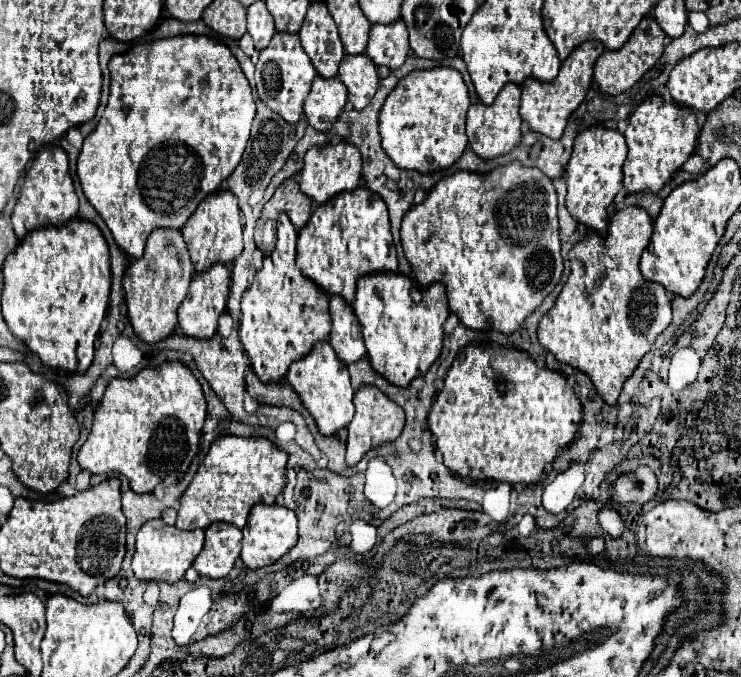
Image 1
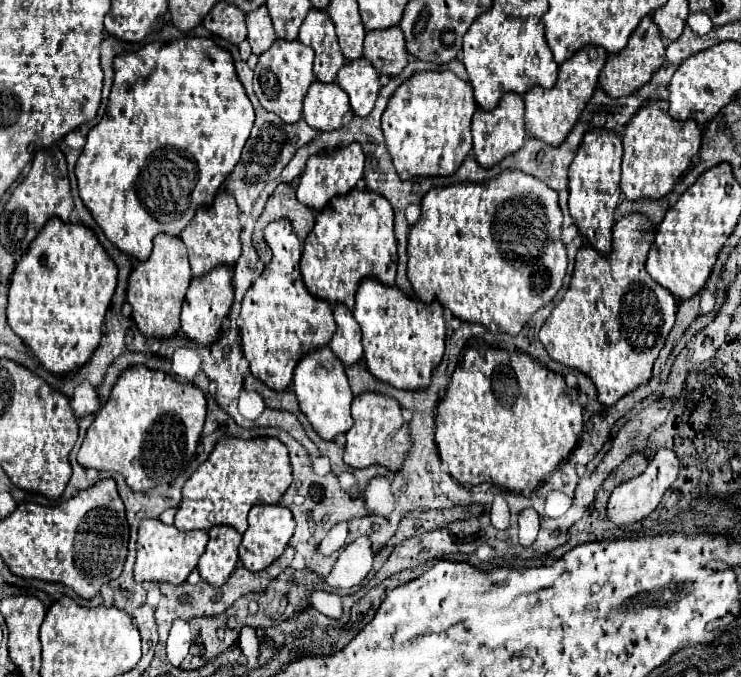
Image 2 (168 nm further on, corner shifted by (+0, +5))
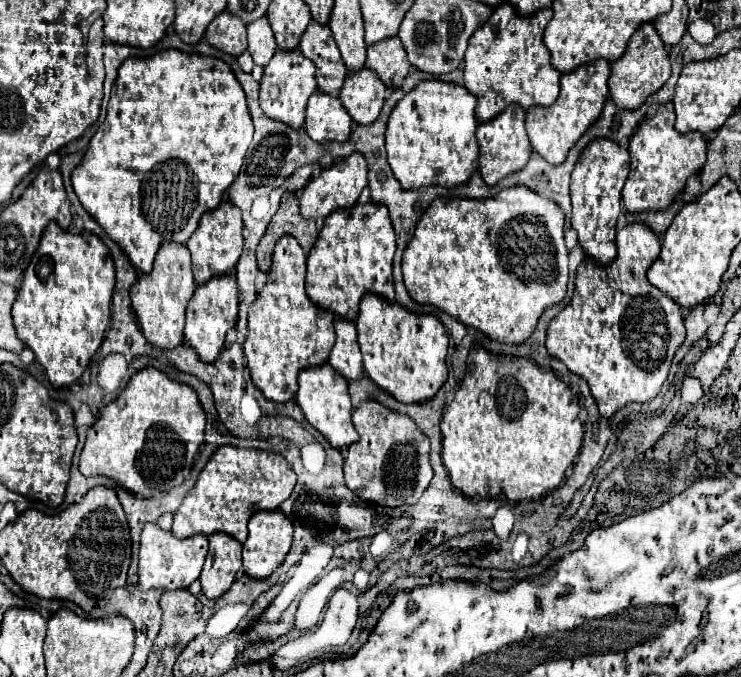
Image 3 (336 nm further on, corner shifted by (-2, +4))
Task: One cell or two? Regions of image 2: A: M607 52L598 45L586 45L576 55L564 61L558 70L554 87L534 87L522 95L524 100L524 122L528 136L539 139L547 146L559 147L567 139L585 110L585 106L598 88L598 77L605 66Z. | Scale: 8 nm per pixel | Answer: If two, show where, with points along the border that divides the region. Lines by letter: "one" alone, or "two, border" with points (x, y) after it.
A: one

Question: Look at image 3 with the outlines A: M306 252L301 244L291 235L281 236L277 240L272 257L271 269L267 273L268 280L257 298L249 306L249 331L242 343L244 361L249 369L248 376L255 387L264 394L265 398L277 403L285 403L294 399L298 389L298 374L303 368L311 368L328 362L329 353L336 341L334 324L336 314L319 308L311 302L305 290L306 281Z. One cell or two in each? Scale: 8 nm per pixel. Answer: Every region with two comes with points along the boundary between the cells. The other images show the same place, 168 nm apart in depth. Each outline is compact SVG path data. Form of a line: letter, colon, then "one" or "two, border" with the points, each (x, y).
A: one

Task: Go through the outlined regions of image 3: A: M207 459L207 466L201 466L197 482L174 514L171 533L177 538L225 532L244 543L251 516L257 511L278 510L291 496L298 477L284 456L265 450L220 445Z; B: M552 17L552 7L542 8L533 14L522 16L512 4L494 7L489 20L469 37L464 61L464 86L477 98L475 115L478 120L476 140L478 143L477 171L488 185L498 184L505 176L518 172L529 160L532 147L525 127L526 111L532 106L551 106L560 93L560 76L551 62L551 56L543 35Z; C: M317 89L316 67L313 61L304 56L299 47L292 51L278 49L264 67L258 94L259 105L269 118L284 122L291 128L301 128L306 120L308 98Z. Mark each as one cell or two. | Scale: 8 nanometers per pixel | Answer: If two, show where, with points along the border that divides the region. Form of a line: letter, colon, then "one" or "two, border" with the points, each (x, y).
A: one
B: two, border (525, 111), (518, 103), (509, 103), (491, 119), (478, 122)
C: one

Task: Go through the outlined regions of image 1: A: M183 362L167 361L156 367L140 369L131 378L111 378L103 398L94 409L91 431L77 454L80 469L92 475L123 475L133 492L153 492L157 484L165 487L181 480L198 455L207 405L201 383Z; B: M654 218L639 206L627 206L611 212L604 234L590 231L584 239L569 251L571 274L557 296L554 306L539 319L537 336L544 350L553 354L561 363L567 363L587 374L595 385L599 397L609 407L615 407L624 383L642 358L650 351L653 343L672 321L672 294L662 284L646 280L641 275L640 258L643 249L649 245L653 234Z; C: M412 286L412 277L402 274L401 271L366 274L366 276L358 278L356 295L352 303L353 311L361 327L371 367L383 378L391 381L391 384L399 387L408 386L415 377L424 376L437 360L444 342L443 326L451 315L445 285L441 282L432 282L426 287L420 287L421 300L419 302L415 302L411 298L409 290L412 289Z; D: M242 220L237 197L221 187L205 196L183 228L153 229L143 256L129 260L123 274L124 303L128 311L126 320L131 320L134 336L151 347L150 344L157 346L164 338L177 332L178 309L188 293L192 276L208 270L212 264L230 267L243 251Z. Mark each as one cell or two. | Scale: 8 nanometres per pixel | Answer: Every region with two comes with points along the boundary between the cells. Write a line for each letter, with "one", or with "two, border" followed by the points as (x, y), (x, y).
A: one
B: one
C: one
D: two, border (180, 229), (179, 231), (184, 239), (188, 256), (196, 271)

